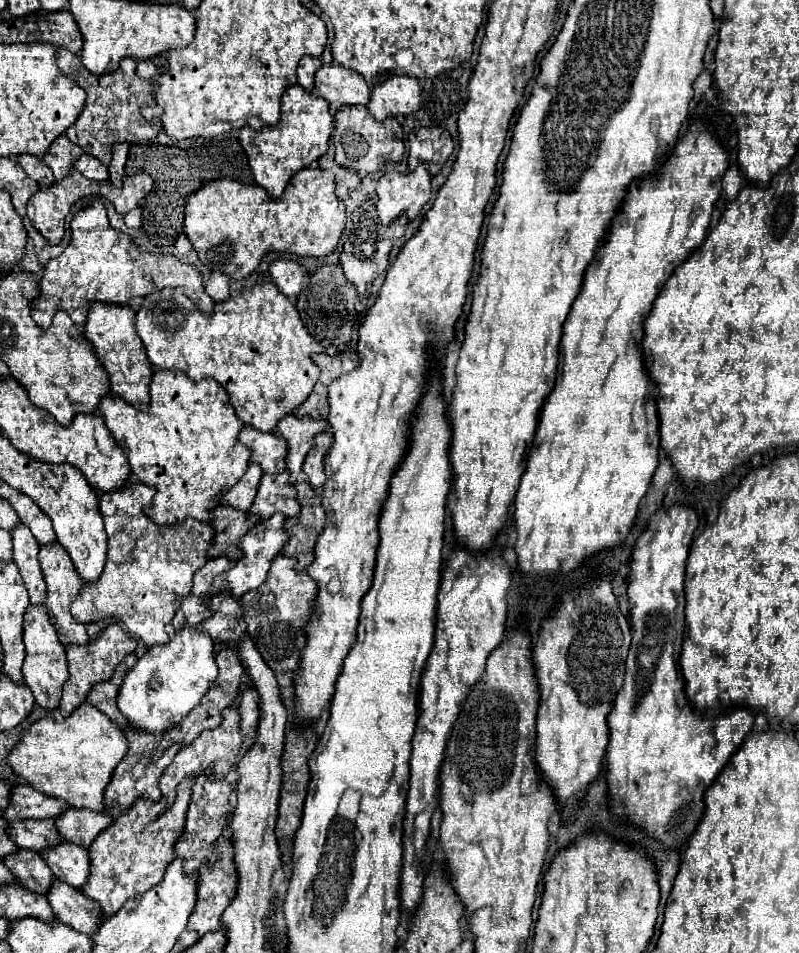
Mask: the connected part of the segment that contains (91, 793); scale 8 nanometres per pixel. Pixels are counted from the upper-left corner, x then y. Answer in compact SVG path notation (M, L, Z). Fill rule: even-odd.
M82 703L64 721L44 717L32 723L8 755L8 763L18 777L40 793L62 799L74 809L104 811L104 789L126 751L128 741L122 729L94 705Z

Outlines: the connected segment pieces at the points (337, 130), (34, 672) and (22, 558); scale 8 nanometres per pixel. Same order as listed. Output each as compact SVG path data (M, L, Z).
M340 107L334 117L334 159L344 169L374 173L386 169L386 163L400 163L404 157L404 135L396 119L378 123L366 107Z
M44 605L40 607L30 607L26 611L24 619L24 643L26 643L26 659L24 659L24 681L34 693L34 699L40 707L44 709L56 709L60 703L60 691L62 685L68 679L68 665L66 665L66 655L64 655L64 645L58 641L56 629L50 623L48 611Z
M22 523L18 525L18 531L14 531L12 541L14 541L14 563L18 565L20 575L28 587L30 603L40 605L46 601L46 583L38 563L40 545L34 539L34 535L30 535L28 527Z

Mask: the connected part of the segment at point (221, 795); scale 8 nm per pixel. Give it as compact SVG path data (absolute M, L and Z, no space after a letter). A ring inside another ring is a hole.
M210 769L208 773L200 775L194 783L194 795L192 795L192 803L188 809L188 819L186 819L186 829L184 835L180 837L180 841L176 843L176 855L182 857L184 861L184 869L186 873L194 873L198 871L200 865L210 865L208 858L218 858L218 854L214 851L214 843L218 841L224 827L228 825L228 817L232 813L232 803L230 797L236 791L234 785L214 779L214 771Z

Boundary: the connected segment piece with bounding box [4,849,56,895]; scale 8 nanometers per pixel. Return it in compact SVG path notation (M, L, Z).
M18 849L18 853L6 857L4 863L16 875L16 879L22 887L26 887L38 895L46 895L46 891L56 881L52 869L46 865L42 855L38 855L34 851Z

